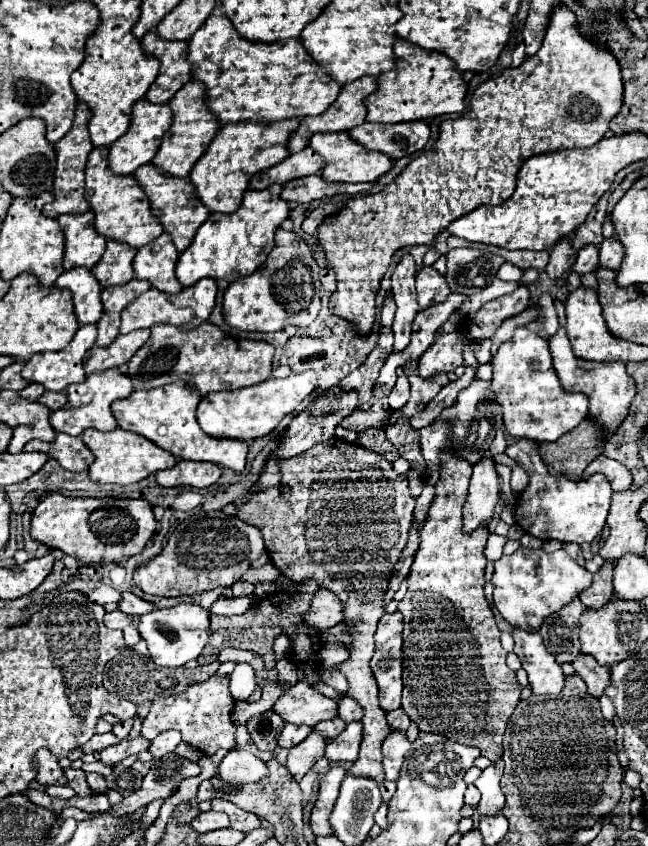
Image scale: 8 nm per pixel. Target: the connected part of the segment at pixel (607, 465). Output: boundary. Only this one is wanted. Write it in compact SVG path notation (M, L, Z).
M604 454L596 456L588 464L588 468L586 468L586 472L582 476L588 480L594 472L602 472L610 480L614 492L622 492L622 490L628 490L632 486L632 476L630 476L628 468L624 468L620 462L616 462L612 458L606 458Z

